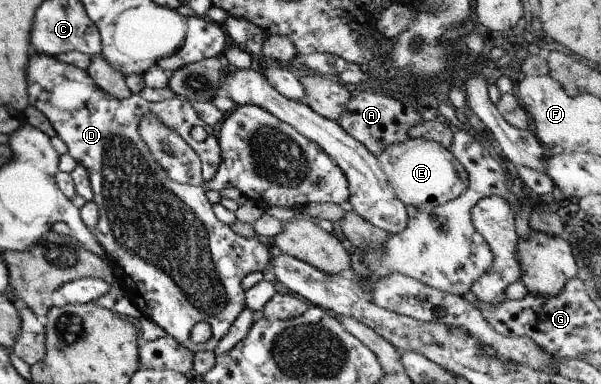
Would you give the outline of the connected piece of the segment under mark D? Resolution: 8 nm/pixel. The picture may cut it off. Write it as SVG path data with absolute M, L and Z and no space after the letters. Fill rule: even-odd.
M30 51L25 75L28 105L38 109L48 119L56 136L65 143L66 153L87 172L93 192L92 200L98 207L98 220L91 233L102 247L107 263L113 270L114 281L121 287L123 295L137 307L141 316L156 323L179 345L193 353L201 350L213 352L217 342L229 331L245 306L241 280L247 274L263 271L270 264L274 251L256 237L240 236L227 224L217 220L201 186L187 186L170 180L154 160L145 142L141 141L138 123L143 116L153 116L166 128L175 131L199 157L205 181L213 177L221 163L213 129L205 126L189 102L184 103L177 98L148 102L139 94L118 100L97 87L86 70L60 62L55 56ZM195 125L205 127L205 141L195 142L191 139L189 131ZM201 321L209 324L211 335L205 342L197 343L191 339L191 332Z

